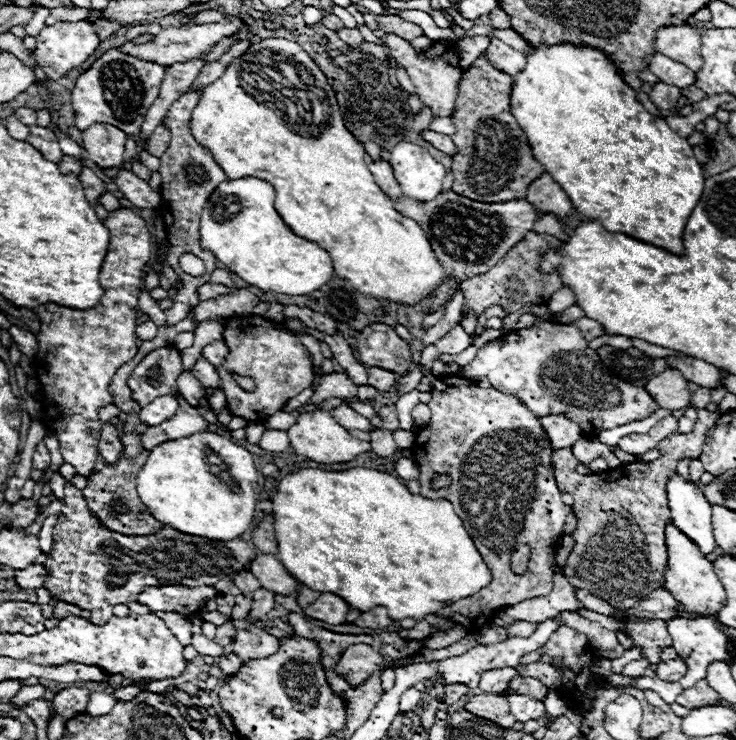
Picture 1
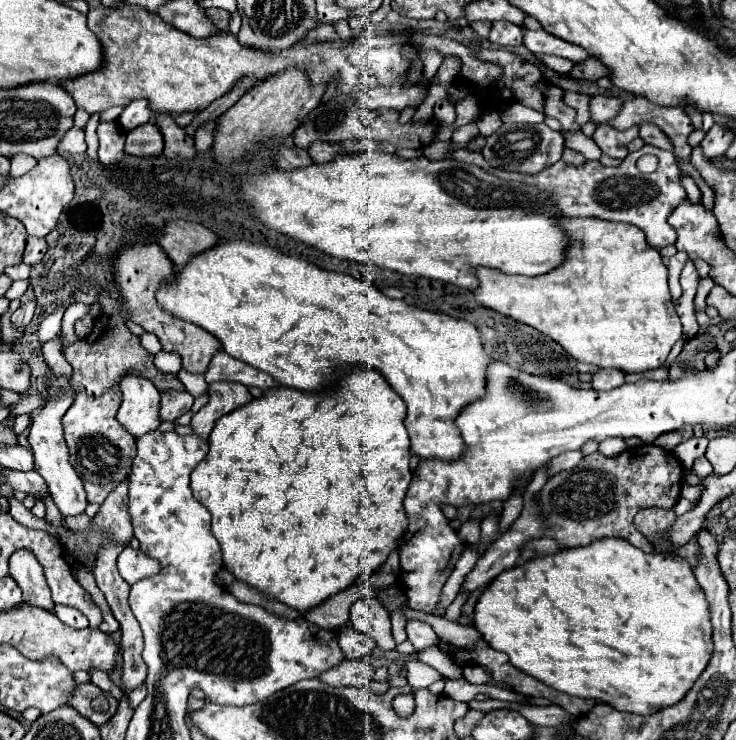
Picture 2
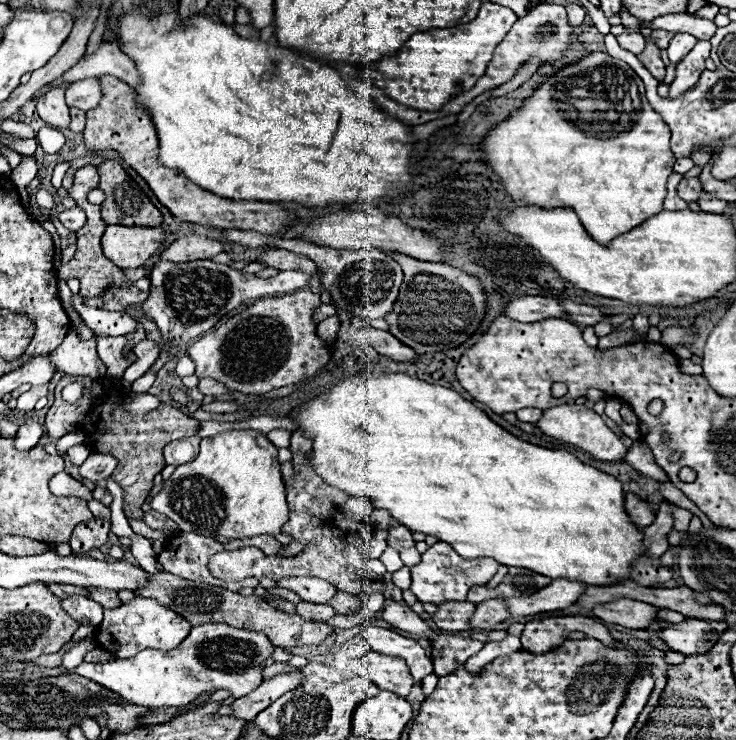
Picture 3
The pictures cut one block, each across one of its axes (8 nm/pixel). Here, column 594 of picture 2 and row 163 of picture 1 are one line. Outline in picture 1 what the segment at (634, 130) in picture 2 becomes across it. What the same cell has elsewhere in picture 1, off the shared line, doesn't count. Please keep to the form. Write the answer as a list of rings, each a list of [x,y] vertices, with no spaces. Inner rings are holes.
[[[114,48],[114,50],[108,50],[102,58],[98,58],[84,74],[80,74],[76,80],[76,86],[72,90],[72,102],[74,102],[72,108],[74,108],[76,128],[86,130],[88,126],[92,126],[96,122],[104,122],[104,124],[112,124],[112,126],[120,128],[122,132],[126,132],[128,136],[132,136],[136,140],[136,156],[132,158],[132,172],[138,178],[142,178],[144,182],[150,182],[152,172],[148,168],[144,168],[144,164],[140,162],[140,152],[144,152],[146,144],[148,144],[148,140],[142,138],[140,128],[142,128],[148,108],[152,106],[152,102],[158,96],[166,70],[168,70],[168,66],[162,66],[156,62],[146,62],[136,56],[118,52]]]

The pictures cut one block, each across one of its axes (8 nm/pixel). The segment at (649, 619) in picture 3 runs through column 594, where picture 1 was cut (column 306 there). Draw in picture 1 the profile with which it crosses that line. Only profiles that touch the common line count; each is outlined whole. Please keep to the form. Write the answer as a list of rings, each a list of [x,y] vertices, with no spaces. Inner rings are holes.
[[[320,594],[320,598],[304,608],[304,614],[308,618],[316,618],[328,624],[344,624],[344,618],[348,614],[348,604],[344,600],[340,600],[340,596],[336,594]]]

